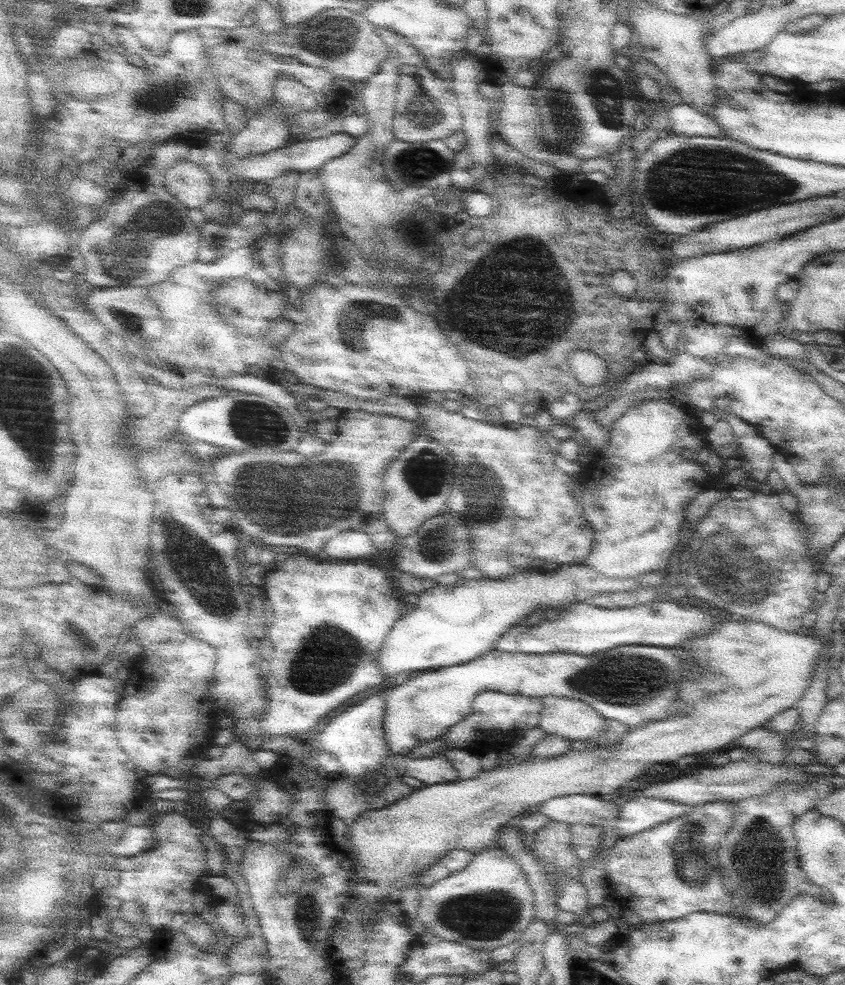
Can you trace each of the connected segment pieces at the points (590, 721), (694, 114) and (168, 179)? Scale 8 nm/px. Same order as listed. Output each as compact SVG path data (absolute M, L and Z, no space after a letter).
M554 695L542 697L542 713L540 713L540 728L548 734L558 734L573 740L595 741L602 731L606 731L606 720L593 706L582 699L558 697Z
M686 103L676 106L670 111L670 133L676 136L713 136L724 137L724 128L709 118L707 114L698 112Z
M180 160L165 171L165 186L186 208L201 209L215 194L213 179L202 164Z

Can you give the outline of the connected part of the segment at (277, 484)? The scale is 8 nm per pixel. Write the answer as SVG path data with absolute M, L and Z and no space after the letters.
M361 409L354 411L342 410L337 418L337 426L338 436L326 444L326 448L324 448L320 454L314 455L307 460L294 449L276 454L257 453L256 451L242 454L232 453L231 455L226 454L224 457L220 457L211 462L209 465L209 475L213 478L213 482L228 494L228 509L236 514L234 524L240 528L240 532L248 534L250 538L262 538L264 544L272 544L272 546L296 546L296 548L300 548L302 552L306 552L308 556L316 556L316 558L323 556L323 549L328 543L328 540L334 538L335 534L345 531L362 530L368 533L377 550L390 550L390 548L392 548L392 542L398 542L396 532L394 532L386 521L386 514L382 506L382 504L384 504L384 474L386 474L388 466L394 462L394 458L396 458L406 446L410 446L413 440L418 438L420 426L416 421L404 420L390 414L369 414L368 411Z

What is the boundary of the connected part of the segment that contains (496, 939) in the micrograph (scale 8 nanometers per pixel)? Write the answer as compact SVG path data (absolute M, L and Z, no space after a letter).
M495 844L481 853L476 853L464 870L427 887L421 894L417 917L422 920L425 930L436 933L441 939L492 951L499 946L518 943L528 924L536 917L534 910L534 892L522 866L510 856L510 852Z

